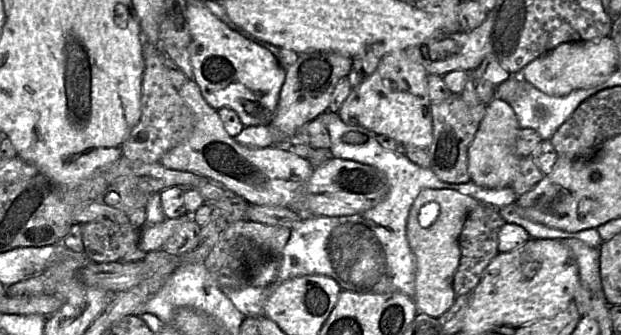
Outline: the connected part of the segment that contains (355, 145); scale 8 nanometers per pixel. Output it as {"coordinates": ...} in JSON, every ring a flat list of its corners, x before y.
{"coordinates":[[327,110,317,118,323,121,330,133,329,150,332,156,382,171,389,182,389,195,375,207,356,215,308,217,296,223,282,253,281,268,275,282,266,287,248,285,238,290,223,291,245,317,265,317,265,305,279,285,308,275,330,277,342,290,373,294,401,292,414,299,416,261,406,235,408,215,423,189,447,189,450,183,437,177,431,168,416,165,405,153,394,153,383,148,374,132,345,124,338,113]]}

